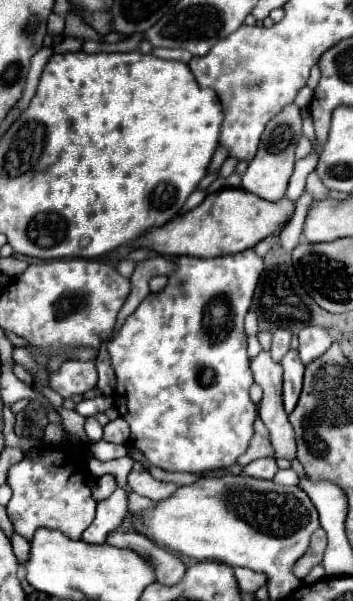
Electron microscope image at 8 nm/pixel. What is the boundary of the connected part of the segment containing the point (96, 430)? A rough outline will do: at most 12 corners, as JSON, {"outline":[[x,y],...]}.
{"outline":[[95,417],[85,419],[91,443],[103,439],[103,427]]}

